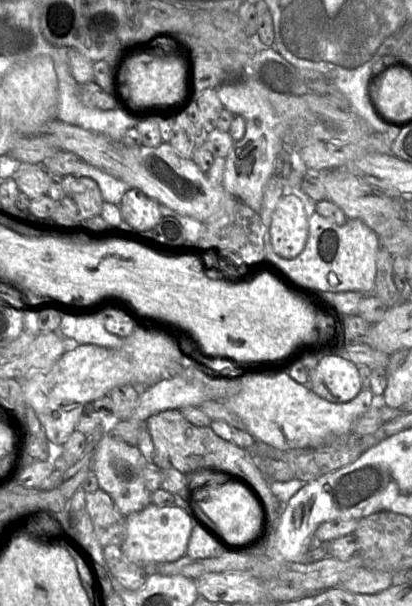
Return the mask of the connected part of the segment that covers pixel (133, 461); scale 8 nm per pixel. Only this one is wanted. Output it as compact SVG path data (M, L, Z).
M104 435L97 444L93 457L93 473L99 487L110 495L119 511L128 516L146 508L152 503L152 492L146 487L143 469L147 461L136 445Z

